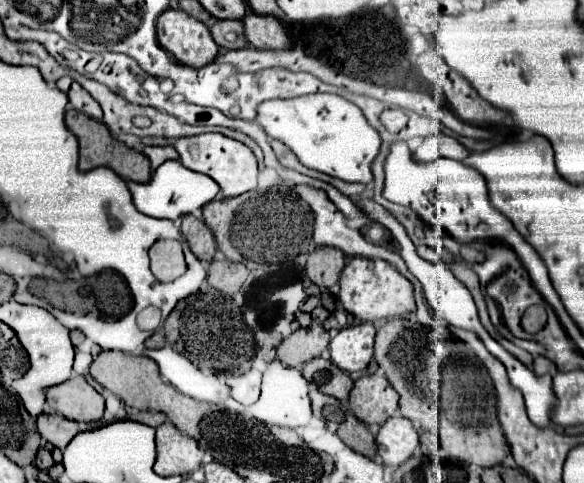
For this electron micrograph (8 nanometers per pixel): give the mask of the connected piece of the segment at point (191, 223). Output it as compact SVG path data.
M183 216L181 218L181 232L191 248L191 252L203 260L203 262L211 262L215 258L217 252L217 242L211 234L211 230L207 228L207 224L201 218L195 216Z

